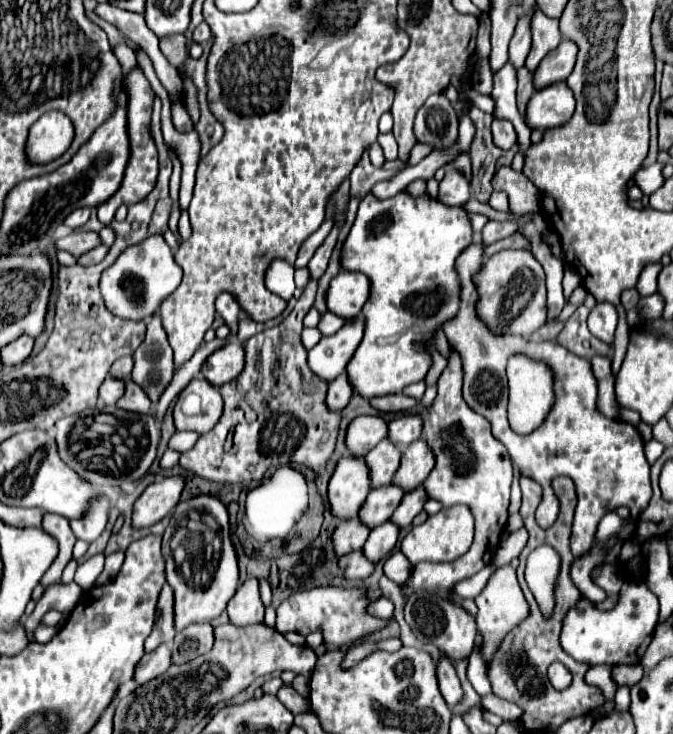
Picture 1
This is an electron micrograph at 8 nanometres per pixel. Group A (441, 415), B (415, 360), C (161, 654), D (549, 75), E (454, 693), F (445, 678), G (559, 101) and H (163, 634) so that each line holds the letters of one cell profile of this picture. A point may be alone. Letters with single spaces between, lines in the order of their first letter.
A
B
C
D
E F
G
H

